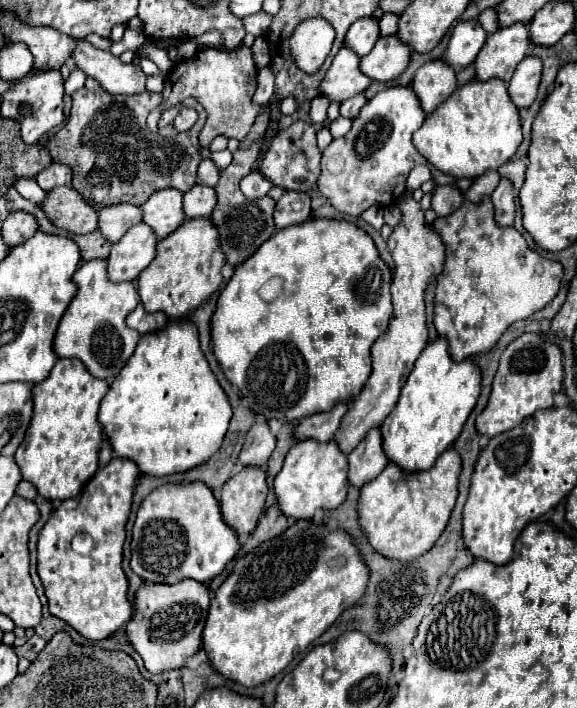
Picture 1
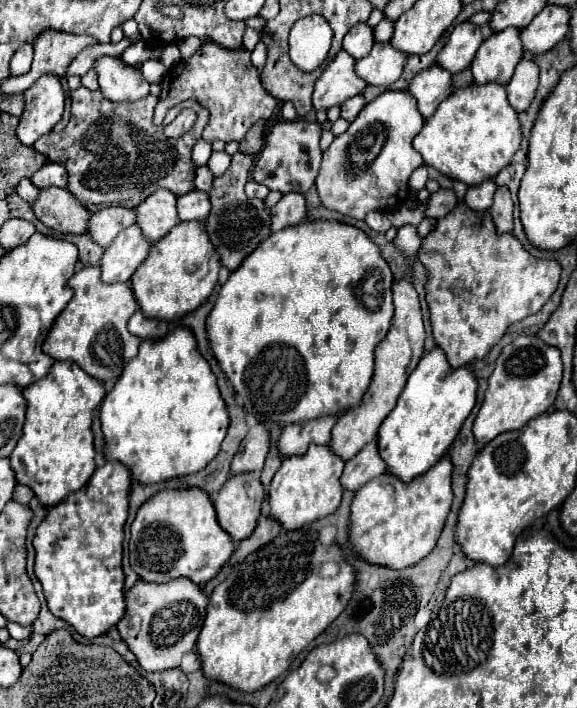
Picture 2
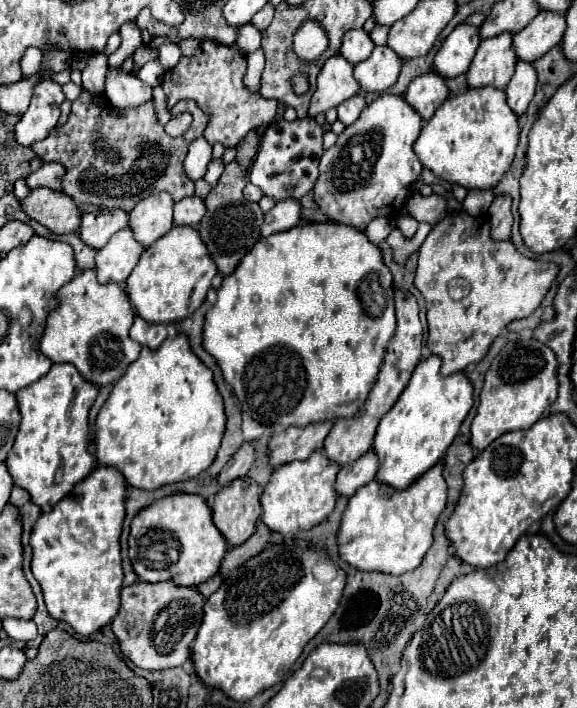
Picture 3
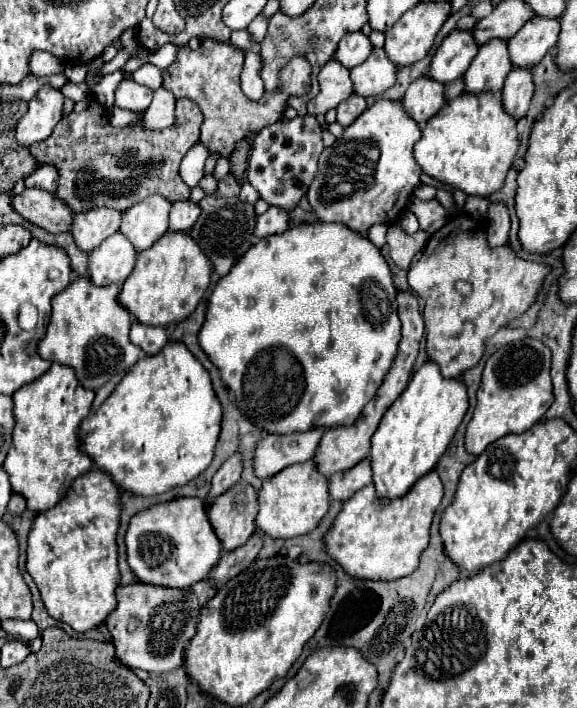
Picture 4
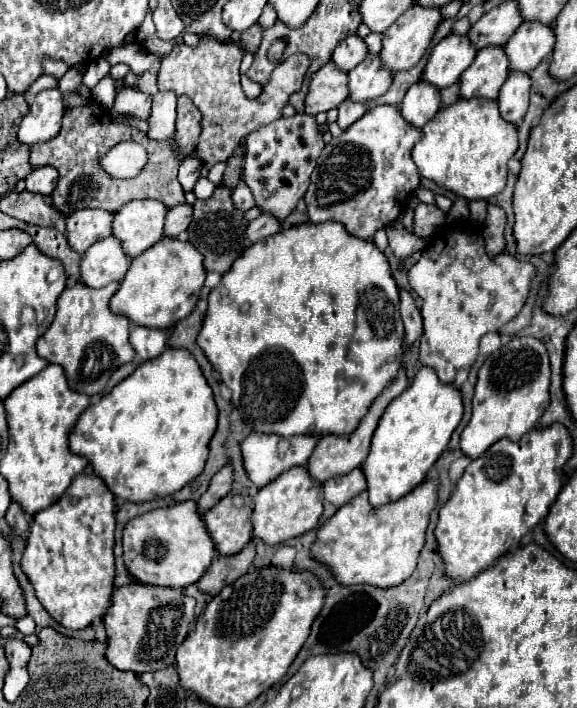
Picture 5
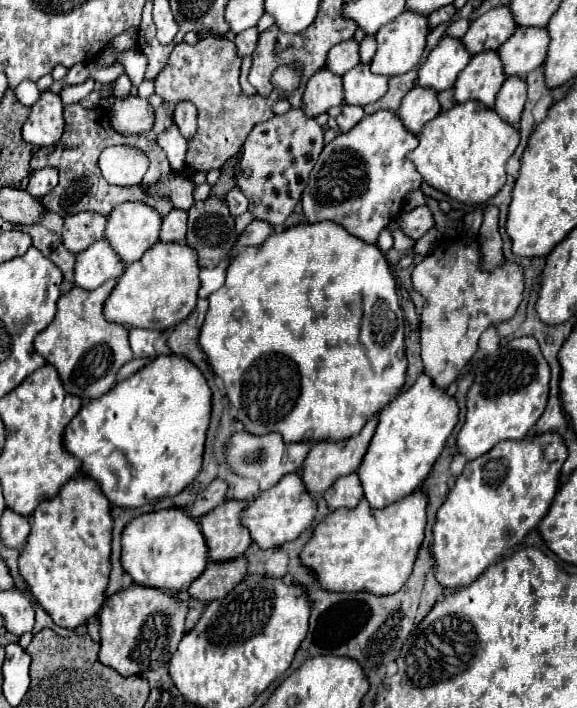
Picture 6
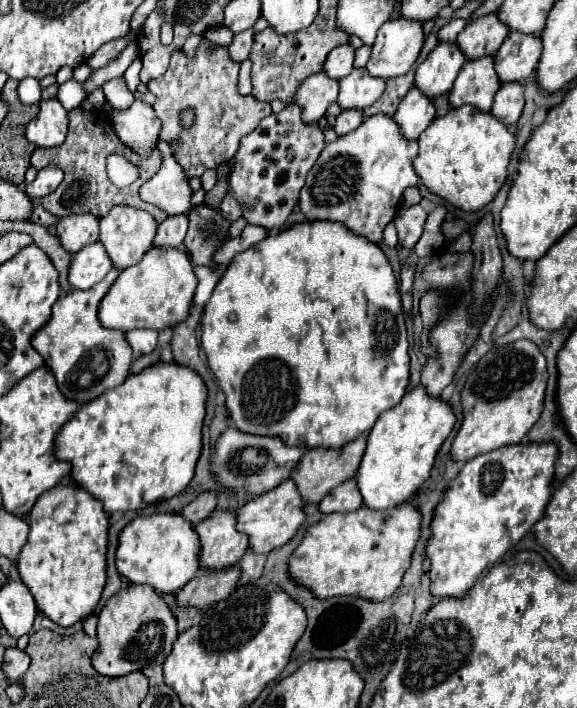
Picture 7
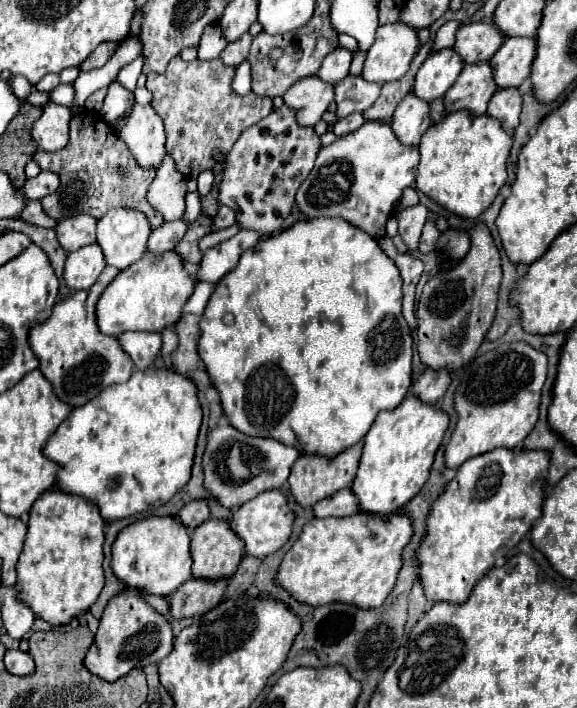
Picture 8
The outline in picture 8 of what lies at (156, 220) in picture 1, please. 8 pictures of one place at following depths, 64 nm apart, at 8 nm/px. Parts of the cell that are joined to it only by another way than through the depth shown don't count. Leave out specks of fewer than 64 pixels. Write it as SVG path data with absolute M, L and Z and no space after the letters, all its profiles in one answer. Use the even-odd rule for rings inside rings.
M112 208L98 220L96 242L108 266L124 270L148 250L148 234L152 234L152 228L144 214L128 208Z

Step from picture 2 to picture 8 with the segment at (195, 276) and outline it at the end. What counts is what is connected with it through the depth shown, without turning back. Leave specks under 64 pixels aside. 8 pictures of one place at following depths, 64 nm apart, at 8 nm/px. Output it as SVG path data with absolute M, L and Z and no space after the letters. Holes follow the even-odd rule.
M176 250L164 254L144 254L140 262L134 262L122 270L114 282L104 290L96 304L96 320L100 330L110 336L120 336L128 330L162 332L162 328L176 324L182 318L182 308L196 288L196 282L184 268L184 262L176 258Z

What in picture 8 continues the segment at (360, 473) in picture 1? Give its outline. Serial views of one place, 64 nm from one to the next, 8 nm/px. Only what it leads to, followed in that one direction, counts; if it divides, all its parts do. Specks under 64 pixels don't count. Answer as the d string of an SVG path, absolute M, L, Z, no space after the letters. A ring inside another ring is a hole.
M352 488L338 490L336 494L320 500L314 506L316 518L328 518L328 516L352 516L360 512L358 508L358 498L352 494Z

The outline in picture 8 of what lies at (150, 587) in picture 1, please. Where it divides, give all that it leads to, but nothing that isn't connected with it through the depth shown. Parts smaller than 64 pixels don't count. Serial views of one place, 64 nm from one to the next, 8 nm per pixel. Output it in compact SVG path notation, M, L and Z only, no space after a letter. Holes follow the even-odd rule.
M126 588L124 592L116 594L104 608L94 644L88 650L84 664L88 670L92 670L92 674L114 682L134 668L142 668L154 662L158 664L172 652L172 640L174 634L170 622L146 602L146 594L136 588Z

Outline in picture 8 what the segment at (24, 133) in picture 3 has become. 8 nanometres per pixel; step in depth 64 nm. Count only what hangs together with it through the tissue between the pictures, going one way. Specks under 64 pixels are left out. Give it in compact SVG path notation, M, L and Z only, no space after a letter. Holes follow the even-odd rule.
M48 102L42 108L42 116L32 126L32 140L38 144L38 148L48 152L64 148L68 142L70 116L72 114L68 108Z

